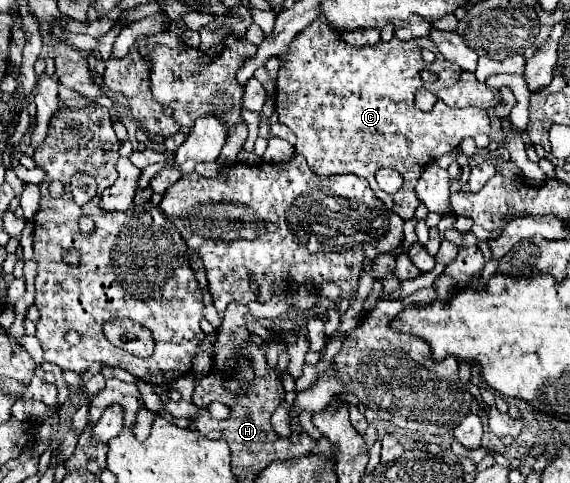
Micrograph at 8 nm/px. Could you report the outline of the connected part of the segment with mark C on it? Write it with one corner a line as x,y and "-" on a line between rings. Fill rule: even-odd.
319,17
319,21
313,21
307,29
295,35
295,41
291,41
287,51
287,63
279,67
277,77
277,93
275,93
275,111
279,115
279,123
287,125
295,135
295,151
301,153
307,159
307,165
313,173
319,177
331,177
331,175
345,175
355,173
369,181
375,195
385,203
387,209
401,215
403,219
411,219
415,215
415,209
419,207
419,197
415,193
415,185
423,173
423,169
435,161
437,157
453,151
461,139
475,137
479,133
489,135
491,133
491,119
485,109
477,107
465,107
465,109
451,109
441,99
437,99
431,113
423,113
415,107
415,91
419,87
427,87
431,93
437,93
439,89
451,87
461,79
459,65
447,61
433,41
427,37
401,41
393,37
391,41
379,41
373,47
351,47
343,41
343,37
331,29
325,19
-
421,49
429,49
435,59
425,61
421,57
-
421,71
431,71
437,79
435,83
425,83
421,79
-
381,167
391,167
399,171
405,179
399,193
383,193
375,181
375,173

